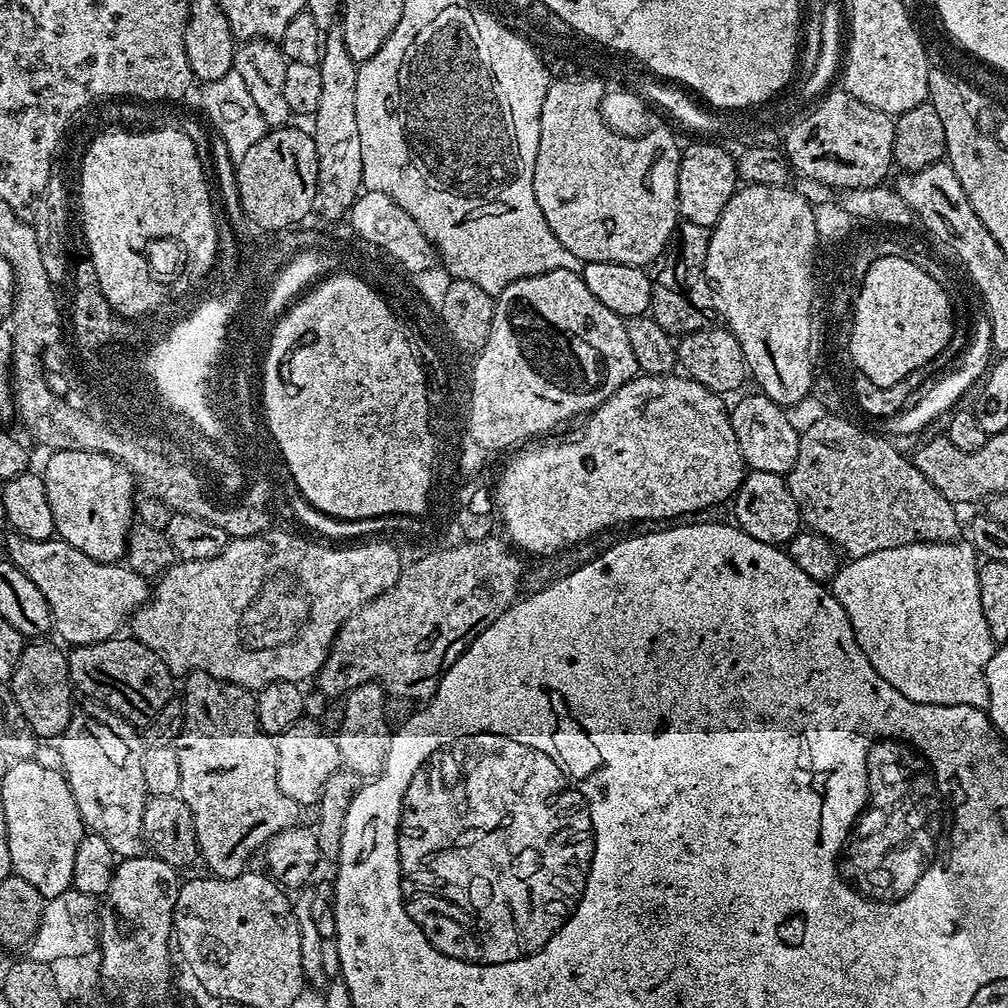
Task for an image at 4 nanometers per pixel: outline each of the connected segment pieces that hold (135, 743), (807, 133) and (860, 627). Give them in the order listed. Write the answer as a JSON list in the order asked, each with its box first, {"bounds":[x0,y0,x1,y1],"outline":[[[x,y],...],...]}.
[{"bounds":[58,711,149,858],"outline":[[[77,711],[58,737],[60,744],[58,764],[74,794],[74,802],[78,806],[78,814],[85,829],[106,838],[106,843],[110,845],[110,850],[117,858],[139,856],[146,848],[142,830],[142,814],[146,810],[149,798],[148,791],[144,789],[146,782],[142,775],[142,754],[146,745],[141,733],[128,721],[114,715],[109,715],[107,719],[95,720],[88,712]]]},{"bounds":[782,92,895,190],"outline":[[[831,92],[797,122],[792,138],[784,140],[782,148],[789,164],[799,175],[809,176],[835,190],[883,185],[888,167],[891,169],[894,164],[895,119],[866,106],[866,102],[858,102],[849,92]]]},{"bounds":[830,542,994,709],"outline":[[[929,542],[927,544],[903,544],[894,546],[890,550],[878,550],[874,554],[866,554],[857,560],[849,559],[841,563],[836,571],[836,577],[830,581],[832,597],[840,603],[842,610],[846,610],[846,618],[850,618],[850,626],[854,630],[854,638],[866,654],[870,666],[878,670],[898,694],[910,698],[919,704],[941,704],[942,706],[974,706],[987,709],[988,687],[986,686],[986,666],[990,662],[994,651],[994,641],[990,634],[990,626],[986,626],[986,614],[982,614],[982,598],[978,586],[978,553],[967,542]]]}]

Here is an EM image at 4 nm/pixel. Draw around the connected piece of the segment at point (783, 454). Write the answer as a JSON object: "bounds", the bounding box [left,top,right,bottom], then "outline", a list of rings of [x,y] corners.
{"bounds":[731,394,800,476],"outline":[[[763,394],[756,396],[741,395],[736,405],[731,405],[732,429],[734,438],[738,438],[740,453],[745,465],[754,472],[769,472],[784,476],[794,466],[798,458],[800,432],[792,425],[787,416],[785,405],[776,404]]]}

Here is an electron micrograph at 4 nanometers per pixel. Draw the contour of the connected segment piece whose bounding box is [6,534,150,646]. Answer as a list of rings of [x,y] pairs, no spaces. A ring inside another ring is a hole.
[[[15,534],[9,537],[6,558],[42,590],[42,598],[50,606],[52,628],[68,646],[113,639],[150,595],[149,581],[123,563],[103,564],[59,538],[35,540]]]

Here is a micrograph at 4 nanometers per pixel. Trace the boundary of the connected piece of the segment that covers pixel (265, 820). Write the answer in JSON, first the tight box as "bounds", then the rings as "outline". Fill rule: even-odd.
{"bounds":[175,672,302,880],"outline":[[[190,672],[183,677],[184,693],[182,699],[184,701],[184,725],[182,726],[182,734],[175,742],[175,750],[178,754],[178,771],[182,777],[180,783],[179,795],[186,802],[186,806],[190,806],[190,814],[194,818],[194,830],[198,838],[198,846],[200,847],[199,859],[204,860],[204,864],[209,868],[213,877],[225,880],[226,878],[238,878],[249,867],[248,859],[251,858],[252,852],[259,853],[261,849],[267,845],[268,841],[274,839],[279,832],[287,828],[297,827],[296,820],[302,812],[302,805],[294,802],[294,798],[286,798],[286,794],[282,794],[282,790],[278,786],[278,750],[273,737],[264,732],[260,728],[258,722],[258,714],[256,713],[256,698],[249,689],[239,688],[237,684],[231,684],[225,680],[214,678],[205,672]]]}

